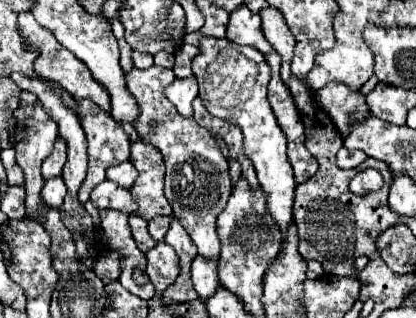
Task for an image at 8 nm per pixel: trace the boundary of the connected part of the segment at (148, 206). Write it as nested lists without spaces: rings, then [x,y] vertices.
[[[137,139],[131,143],[129,159],[139,171],[139,177],[131,187],[131,193],[139,203],[137,213],[145,219],[153,219],[155,215],[171,215],[171,205],[163,195],[165,163],[159,149],[147,145],[143,139]]]

